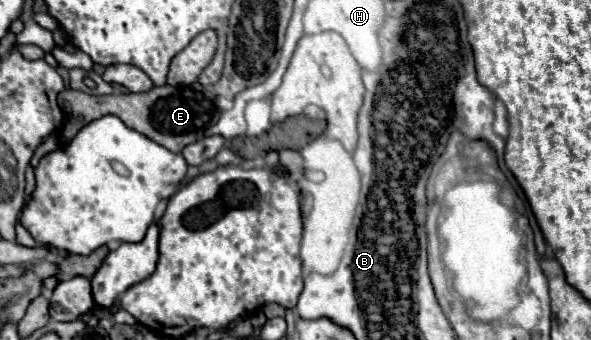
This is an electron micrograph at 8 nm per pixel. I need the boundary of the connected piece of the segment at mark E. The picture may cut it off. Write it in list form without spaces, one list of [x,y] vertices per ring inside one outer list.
[[[164,84],[160,88],[154,86],[152,90],[142,94],[112,94],[112,96],[90,96],[80,90],[68,88],[58,94],[58,104],[62,104],[62,110],[66,112],[66,120],[60,130],[64,144],[68,144],[80,132],[80,128],[90,124],[92,120],[98,120],[100,116],[106,114],[114,114],[128,128],[144,134],[146,138],[168,148],[170,152],[180,154],[188,144],[202,140],[206,130],[218,120],[216,96],[210,92],[210,88],[204,88],[200,84],[192,86]]]

